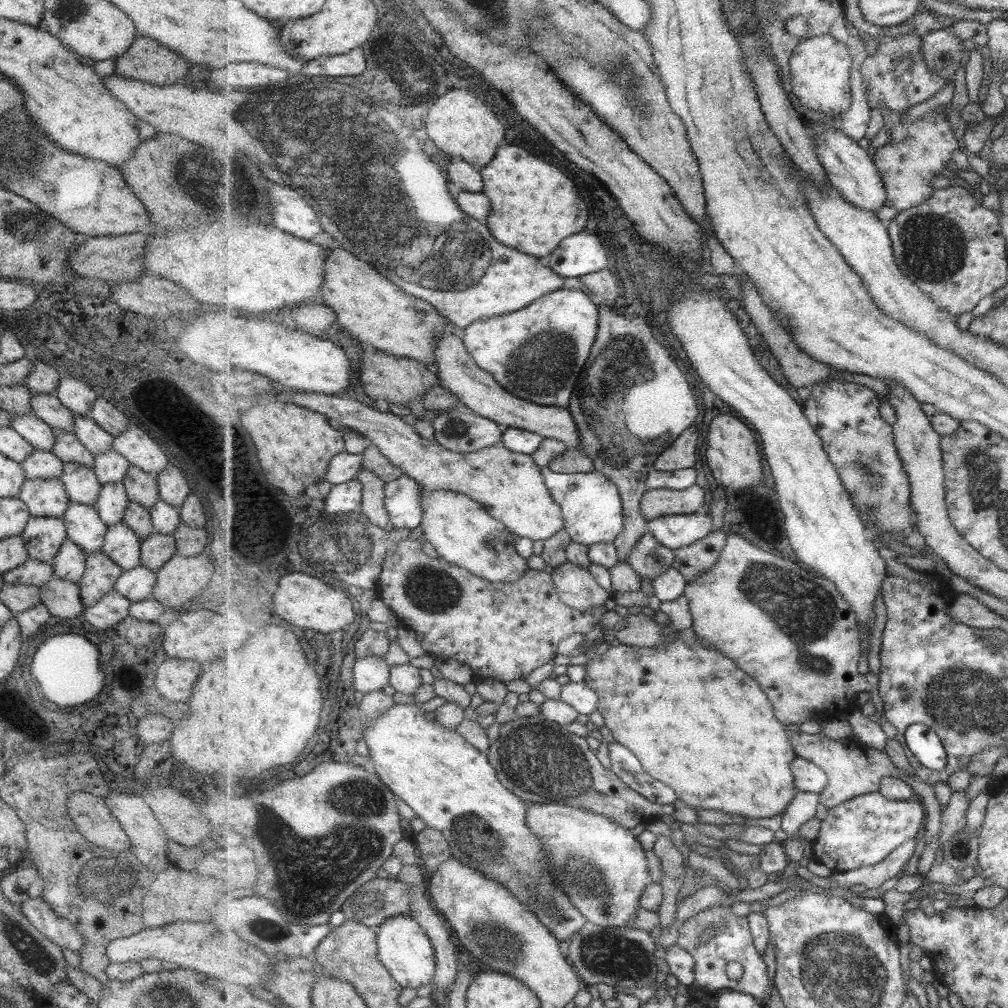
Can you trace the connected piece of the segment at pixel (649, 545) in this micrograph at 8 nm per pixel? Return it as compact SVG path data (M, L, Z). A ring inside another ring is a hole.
M651 532L643 536L628 558L628 563L643 578L659 577L674 567L676 554L663 546Z

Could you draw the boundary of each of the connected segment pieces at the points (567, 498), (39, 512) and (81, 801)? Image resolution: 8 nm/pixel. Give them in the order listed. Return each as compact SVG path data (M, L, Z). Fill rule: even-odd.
M548 466L541 469L546 485L562 506L565 530L575 542L590 547L603 542L614 543L619 538L625 526L624 504L618 485L610 477L597 470L563 474L553 472Z
M26 478L18 499L28 508L30 516L62 518L70 500L64 484L57 478Z
M72 792L66 807L76 829L89 842L109 850L129 850L130 840L102 798L88 792Z

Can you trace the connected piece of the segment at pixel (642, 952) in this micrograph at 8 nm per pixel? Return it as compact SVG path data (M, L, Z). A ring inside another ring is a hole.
M591 921L572 936L568 957L585 984L607 984L627 988L649 987L657 982L660 973L651 934L635 926L602 927Z

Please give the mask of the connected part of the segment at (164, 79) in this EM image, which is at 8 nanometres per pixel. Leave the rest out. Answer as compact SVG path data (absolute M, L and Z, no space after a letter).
M136 36L129 48L113 59L115 75L155 86L181 82L189 64L175 52L148 36Z

